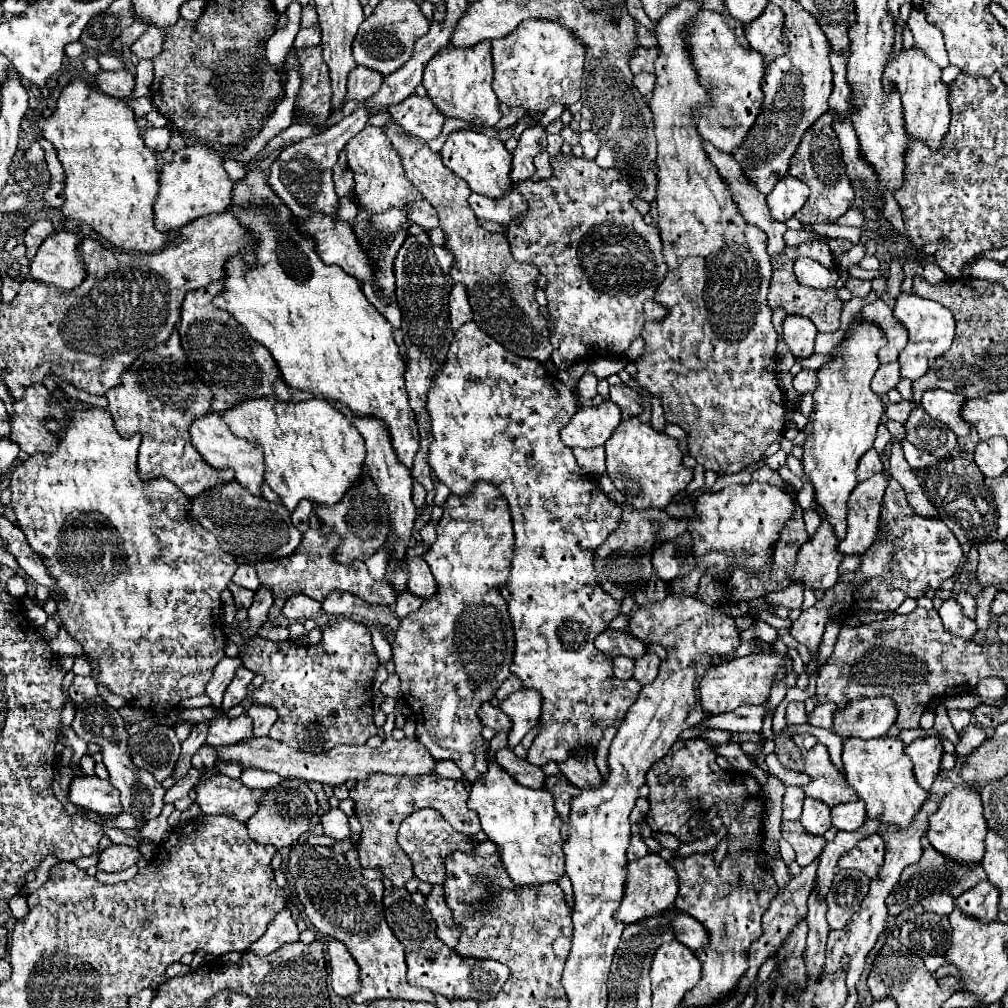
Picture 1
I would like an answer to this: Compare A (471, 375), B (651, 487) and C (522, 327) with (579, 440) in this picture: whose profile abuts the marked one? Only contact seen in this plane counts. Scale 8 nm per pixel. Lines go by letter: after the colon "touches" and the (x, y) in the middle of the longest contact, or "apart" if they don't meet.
A: touches (564, 426)
B: touches (613, 432)
C: apart

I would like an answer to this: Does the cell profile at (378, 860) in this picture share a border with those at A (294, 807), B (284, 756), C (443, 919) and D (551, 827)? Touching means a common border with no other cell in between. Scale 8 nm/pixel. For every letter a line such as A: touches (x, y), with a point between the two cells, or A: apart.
A: apart
B: touches (394, 774)
C: apart
D: touches (473, 810)

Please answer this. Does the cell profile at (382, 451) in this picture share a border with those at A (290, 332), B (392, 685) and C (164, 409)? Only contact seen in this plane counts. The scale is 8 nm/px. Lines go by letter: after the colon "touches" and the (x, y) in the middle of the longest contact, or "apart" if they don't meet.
A: touches (377, 418)
B: apart
C: apart

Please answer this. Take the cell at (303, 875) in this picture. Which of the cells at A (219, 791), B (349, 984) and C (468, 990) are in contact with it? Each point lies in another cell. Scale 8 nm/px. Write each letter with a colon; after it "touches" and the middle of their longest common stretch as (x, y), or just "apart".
A: apart
B: touches (353, 958)
C: touches (402, 947)

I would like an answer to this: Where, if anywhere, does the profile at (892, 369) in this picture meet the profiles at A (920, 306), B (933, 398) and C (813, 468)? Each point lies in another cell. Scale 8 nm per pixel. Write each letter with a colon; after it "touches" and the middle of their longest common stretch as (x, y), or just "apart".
A: touches (899, 368)
B: apart
C: touches (871, 385)

